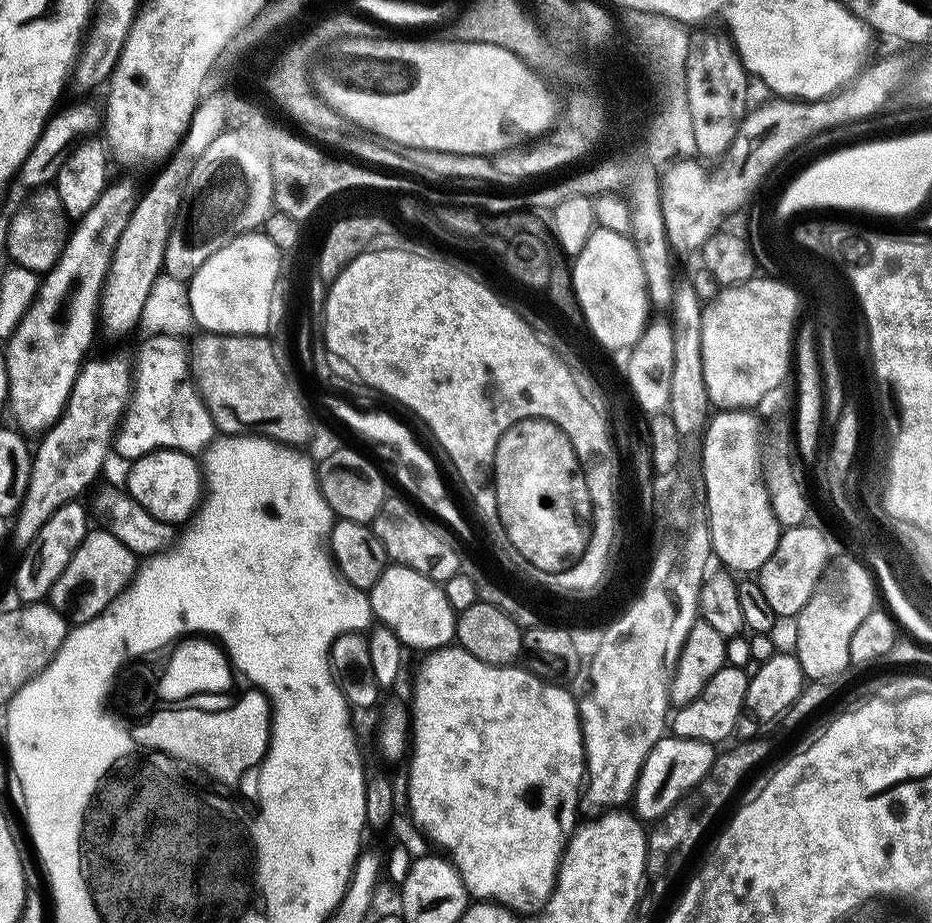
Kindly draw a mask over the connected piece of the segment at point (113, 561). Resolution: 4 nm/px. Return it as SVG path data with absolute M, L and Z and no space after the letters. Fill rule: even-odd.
M109 530L89 531L84 541L74 550L74 558L66 562L66 570L58 574L58 582L54 582L52 591L46 600L59 610L73 625L85 624L94 619L123 594L125 588L132 583L138 571L138 556L115 537Z

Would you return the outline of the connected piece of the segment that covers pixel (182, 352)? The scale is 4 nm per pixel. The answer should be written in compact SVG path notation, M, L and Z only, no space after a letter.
M155 333L148 337L136 357L132 398L117 427L114 452L128 461L162 448L189 455L203 453L217 437L218 429L195 384L188 344L179 335Z

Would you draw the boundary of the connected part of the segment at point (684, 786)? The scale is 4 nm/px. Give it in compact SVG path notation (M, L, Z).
M675 734L665 735L650 750L634 789L635 815L641 821L655 822L686 796L688 792L708 775L710 766L718 755L713 745L701 740L683 740Z

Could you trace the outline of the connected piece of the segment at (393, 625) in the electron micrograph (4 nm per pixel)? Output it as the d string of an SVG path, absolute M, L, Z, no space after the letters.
M389 563L370 589L372 615L383 627L389 628L400 643L412 648L431 650L451 645L456 638L457 613L446 602L443 587L435 580L418 574L401 564Z

